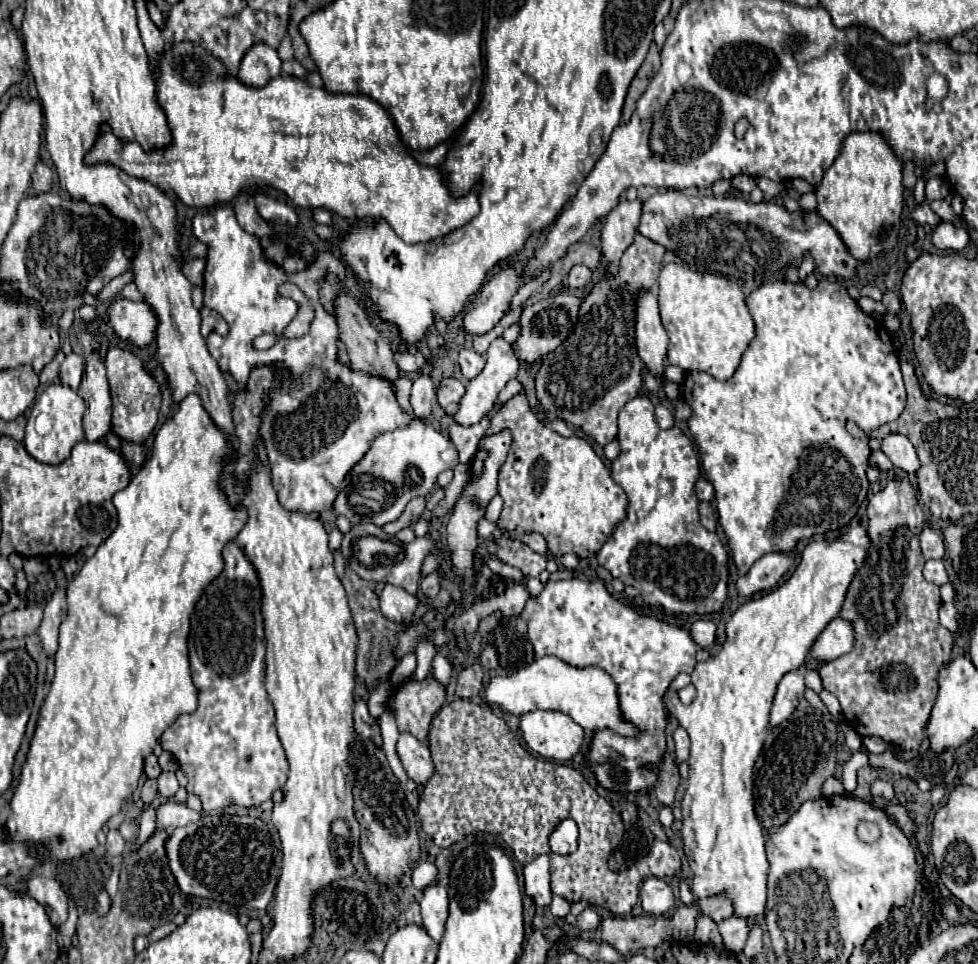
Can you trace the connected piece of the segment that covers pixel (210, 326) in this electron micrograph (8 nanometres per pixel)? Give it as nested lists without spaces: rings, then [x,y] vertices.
[[[202,307],[200,313],[202,313],[202,335],[204,337],[208,337],[212,331],[218,331],[222,335],[228,333],[228,325],[224,323],[224,319],[218,313],[214,313],[208,307]]]

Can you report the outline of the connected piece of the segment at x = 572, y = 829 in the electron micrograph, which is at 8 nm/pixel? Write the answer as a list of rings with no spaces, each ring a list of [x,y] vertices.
[[[570,818],[560,821],[550,836],[550,848],[554,853],[567,855],[573,853],[578,845],[578,827]]]

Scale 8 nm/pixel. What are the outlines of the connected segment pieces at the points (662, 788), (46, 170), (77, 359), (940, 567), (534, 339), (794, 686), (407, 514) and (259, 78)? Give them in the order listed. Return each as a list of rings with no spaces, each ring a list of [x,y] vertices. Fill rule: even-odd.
[[[674,717],[668,719],[668,749],[664,755],[664,761],[660,765],[660,777],[658,777],[658,785],[656,785],[656,797],[660,803],[664,805],[672,805],[678,785],[680,785],[680,773],[678,773],[678,765],[676,765],[676,755],[674,755],[674,741],[672,741],[672,733],[678,727],[678,721]]]
[[[38,159],[36,169],[32,173],[32,185],[28,189],[28,197],[36,197],[36,195],[52,191],[52,183],[54,183],[52,169],[46,163],[42,163],[42,159]]]
[[[70,353],[70,355],[66,355],[66,359],[60,365],[60,381],[76,391],[80,385],[80,379],[82,379],[82,371],[84,371],[82,357],[76,353]]]
[[[942,559],[926,561],[926,567],[924,567],[924,577],[926,577],[926,581],[936,583],[936,585],[944,585],[944,583],[949,582],[949,577]]]
[[[560,293],[556,297],[544,297],[534,305],[528,305],[522,309],[520,315],[520,333],[518,339],[514,343],[514,351],[518,355],[520,361],[524,363],[536,363],[538,359],[542,359],[544,355],[552,353],[558,345],[562,345],[562,341],[572,333],[574,325],[578,323],[578,311],[582,305],[582,297],[574,295],[574,293]]]
[[[808,661],[804,667],[786,673],[780,683],[778,683],[778,691],[770,709],[770,727],[780,725],[782,721],[786,721],[790,717],[790,713],[796,709],[798,699],[804,697],[804,671],[806,669],[816,669],[814,661]]]
[[[416,497],[416,499],[412,499],[412,501],[406,505],[402,517],[400,517],[396,523],[390,523],[390,525],[386,525],[386,527],[382,527],[382,529],[384,529],[386,533],[394,535],[398,529],[412,525],[412,523],[422,515],[424,507],[426,507],[426,497]]]
[[[254,45],[244,55],[240,69],[238,69],[238,81],[248,87],[264,87],[274,77],[280,75],[282,61],[276,53],[276,49],[268,45]]]

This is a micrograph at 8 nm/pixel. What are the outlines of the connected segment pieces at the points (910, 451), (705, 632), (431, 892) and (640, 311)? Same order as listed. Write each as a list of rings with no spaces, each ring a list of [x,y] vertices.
[[[888,435],[882,441],[882,451],[890,457],[894,467],[908,475],[916,475],[920,469],[920,459],[914,445],[904,435]]]
[[[699,619],[691,625],[693,641],[702,648],[712,648],[716,642],[717,627],[708,619]]]
[[[439,884],[426,887],[420,899],[420,909],[422,909],[422,923],[426,931],[436,943],[440,943],[448,917],[447,889]]]
[[[650,289],[636,299],[636,347],[638,355],[650,373],[664,373],[664,359],[668,349],[668,335],[658,315],[658,295]]]

